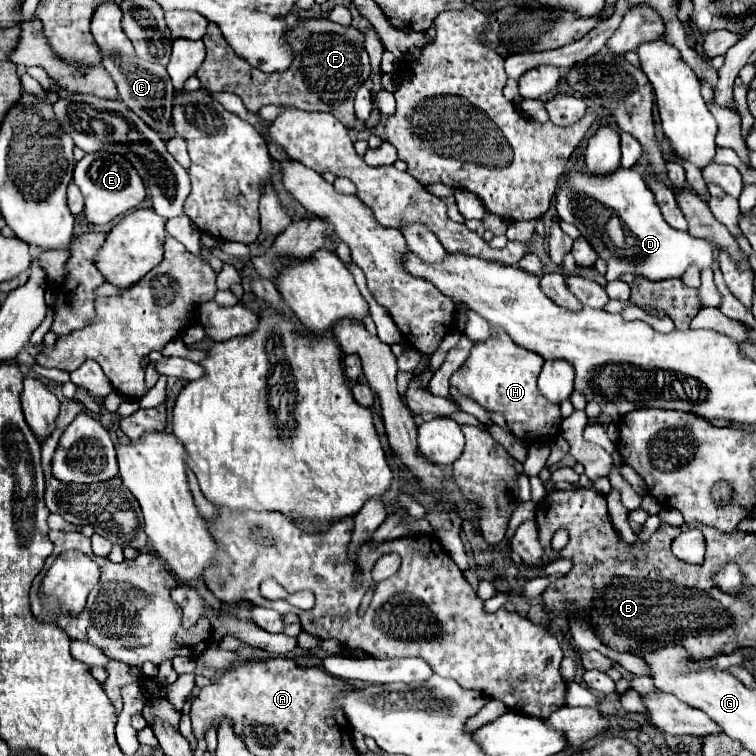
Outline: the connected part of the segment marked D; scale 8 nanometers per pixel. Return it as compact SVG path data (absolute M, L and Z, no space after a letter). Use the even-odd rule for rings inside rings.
M573 168L567 174L567 184L557 192L557 212L563 222L575 224L597 256L605 260L607 280L617 280L623 274L647 280L681 278L689 266L697 266L699 270L713 266L713 246L703 238L693 238L689 232L671 228L665 222L653 192L635 170L619 168L613 176L597 180L585 176L583 170ZM611 218L619 218L623 236L611 238L607 234L607 222Z

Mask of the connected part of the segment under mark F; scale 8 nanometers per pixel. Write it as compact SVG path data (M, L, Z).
M299 18L299 22L285 32L285 42L293 48L293 62L285 72L261 72L259 68L253 68L247 60L235 54L235 50L223 40L223 34L217 24L209 24L207 34L203 36L203 42L207 46L207 58L197 70L197 78L201 80L201 88L205 88L209 94L217 92L233 92L245 100L245 106L253 112L257 112L265 104L283 104L283 106L295 106L295 108L313 108L319 112L333 114L347 130L353 130L355 124L355 112L353 112L353 100L357 94L357 88L371 76L371 64L369 56L363 48L363 34L355 30L353 26L341 26L325 18Z

